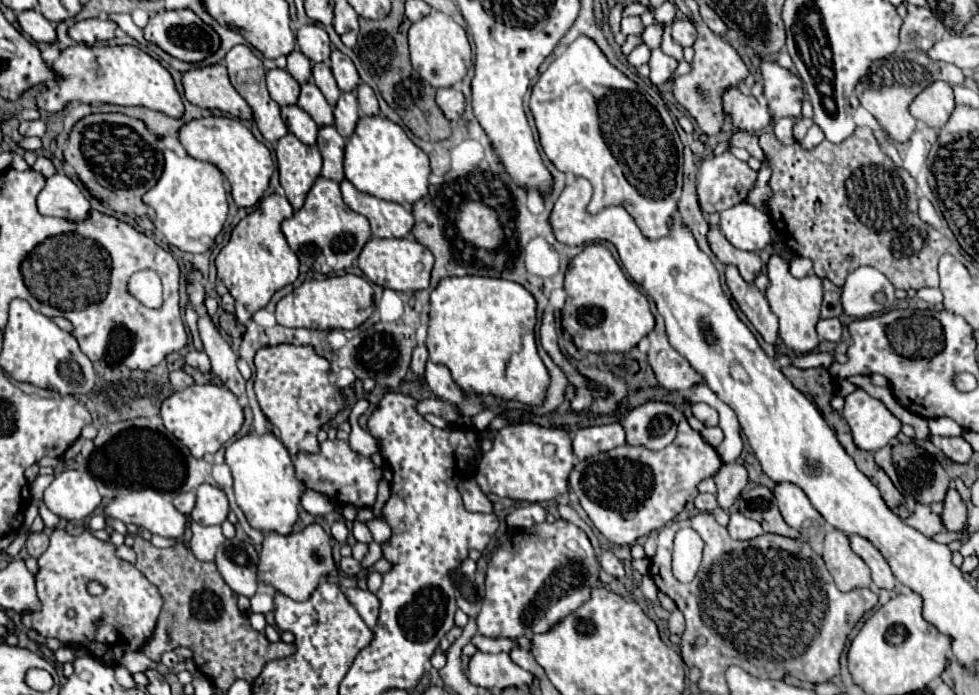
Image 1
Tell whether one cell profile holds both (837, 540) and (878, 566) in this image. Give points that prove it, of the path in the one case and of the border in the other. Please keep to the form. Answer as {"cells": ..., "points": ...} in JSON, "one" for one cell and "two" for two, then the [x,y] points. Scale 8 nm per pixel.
{"cells":"two","points":[[849,535],[852,550],[856,552],[856,554],[860,556],[860,558],[862,558],[864,562],[866,562],[868,568],[870,568],[873,586]]}

